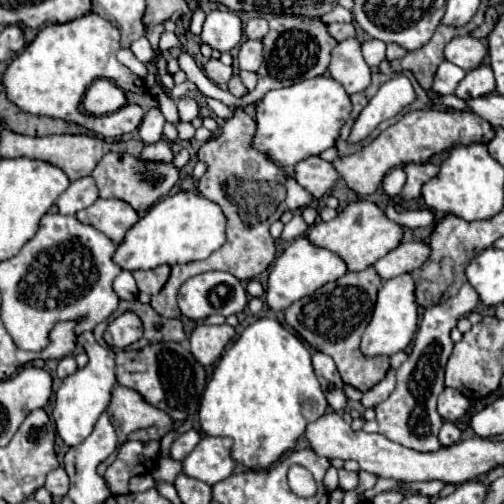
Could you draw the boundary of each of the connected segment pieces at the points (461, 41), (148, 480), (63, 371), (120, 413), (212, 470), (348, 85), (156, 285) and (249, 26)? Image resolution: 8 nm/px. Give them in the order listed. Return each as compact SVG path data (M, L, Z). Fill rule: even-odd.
M470 35L454 37L444 49L444 57L450 63L462 67L464 71L472 71L482 65L482 61L486 57L486 47L482 45L482 41L470 37Z
M136 475L130 479L130 491L132 493L138 493L138 491L146 491L150 487L154 487L154 479L150 475Z
M68 355L68 357L64 357L64 359L60 359L60 363L58 363L58 377L60 379L66 379L68 375L72 375L74 371L76 371L78 367L76 367L76 361L74 361L74 357L72 355Z
M118 385L112 393L114 403L110 403L106 411L116 427L118 445L136 435L138 441L162 439L164 433L172 429L172 419L164 411L148 405L136 391Z
M202 437L194 451L182 461L182 473L214 485L232 475L236 463L230 459L230 439Z
M356 37L340 41L332 51L332 61L328 67L332 79L344 85L348 95L360 93L370 83L370 67L362 57L360 41Z
M160 265L156 269L136 271L134 279L136 279L136 285L138 285L140 291L154 295L164 287L164 283L168 281L168 275L170 275L170 265Z
M252 17L252 19L248 19L248 23L246 23L246 27L244 27L244 33L246 33L246 37L248 39L262 39L266 33L268 33L268 23L266 23L266 19L262 19L262 17Z

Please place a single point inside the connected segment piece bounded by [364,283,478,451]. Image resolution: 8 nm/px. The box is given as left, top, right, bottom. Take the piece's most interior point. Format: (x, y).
(409, 417)

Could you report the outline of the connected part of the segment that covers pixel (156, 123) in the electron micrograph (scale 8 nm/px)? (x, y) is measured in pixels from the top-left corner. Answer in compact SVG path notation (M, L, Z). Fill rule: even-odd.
M150 109L142 123L140 123L140 139L144 145L150 145L150 143L156 143L162 139L162 127L164 127L164 117L160 113L160 109Z

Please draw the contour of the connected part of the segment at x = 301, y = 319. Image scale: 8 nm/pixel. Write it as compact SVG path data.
M368 267L358 273L346 273L338 281L326 283L314 295L308 295L294 305L288 307L286 325L294 329L310 347L330 355L338 367L338 373L344 383L360 389L362 393L380 383L388 371L388 357L364 357L358 351L360 337L372 317L372 309L376 303L380 277Z

